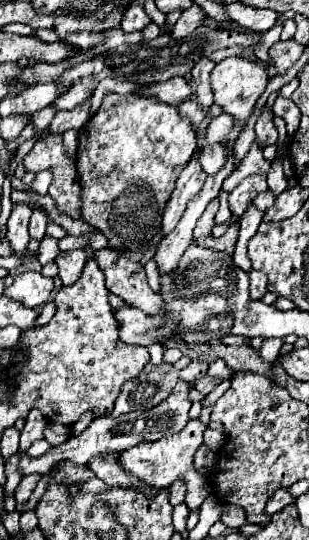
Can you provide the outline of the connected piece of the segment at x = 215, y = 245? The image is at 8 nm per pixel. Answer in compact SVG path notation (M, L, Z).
M231 225L223 237L213 239L213 241L211 241L211 239L199 239L199 245L211 247L211 249L217 249L217 251L225 251L225 253L233 255L237 237L239 237L239 227L237 227L237 225Z

